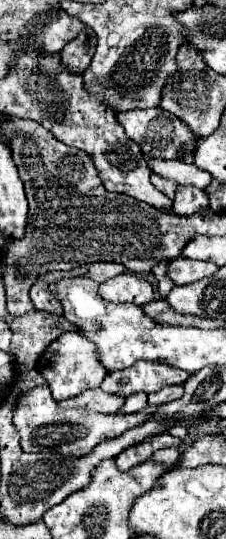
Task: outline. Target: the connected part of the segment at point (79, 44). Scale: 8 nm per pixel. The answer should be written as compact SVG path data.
M85 27L83 33L79 33L77 39L73 39L69 45L63 47L61 51L61 57L63 57L63 63L67 63L67 67L75 73L83 73L89 63L91 63L91 57L95 53L95 33L93 29Z

